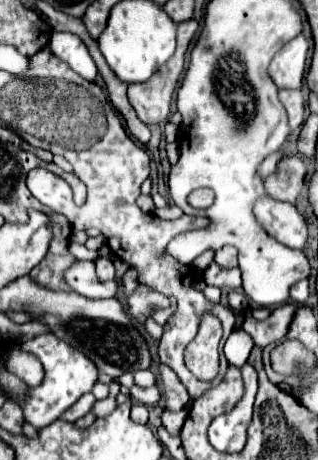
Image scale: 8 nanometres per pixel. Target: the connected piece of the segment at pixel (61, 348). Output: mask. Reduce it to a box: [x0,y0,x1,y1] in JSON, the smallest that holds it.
[20,333,98,429]

